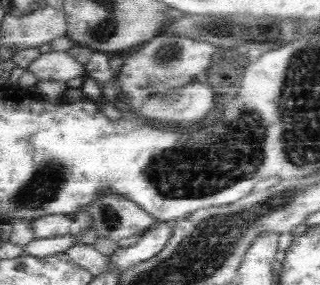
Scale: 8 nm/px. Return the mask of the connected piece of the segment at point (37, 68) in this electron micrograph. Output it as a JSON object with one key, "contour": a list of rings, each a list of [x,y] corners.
{"contour":[[[51,50],[49,53],[42,53],[27,70],[33,72],[38,80],[43,81],[67,82],[75,77],[87,76],[85,65],[66,51]]]}

